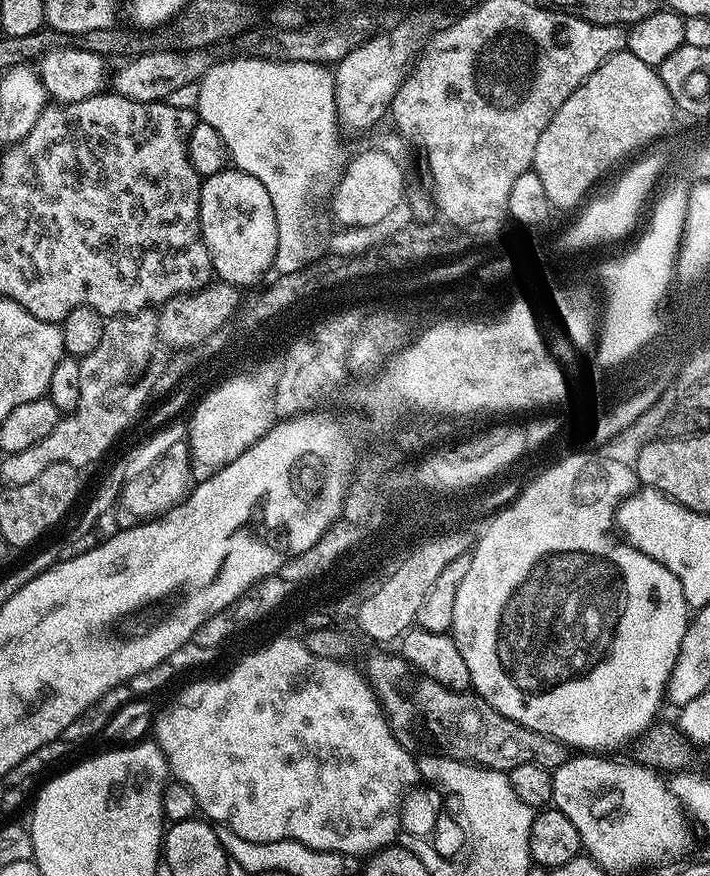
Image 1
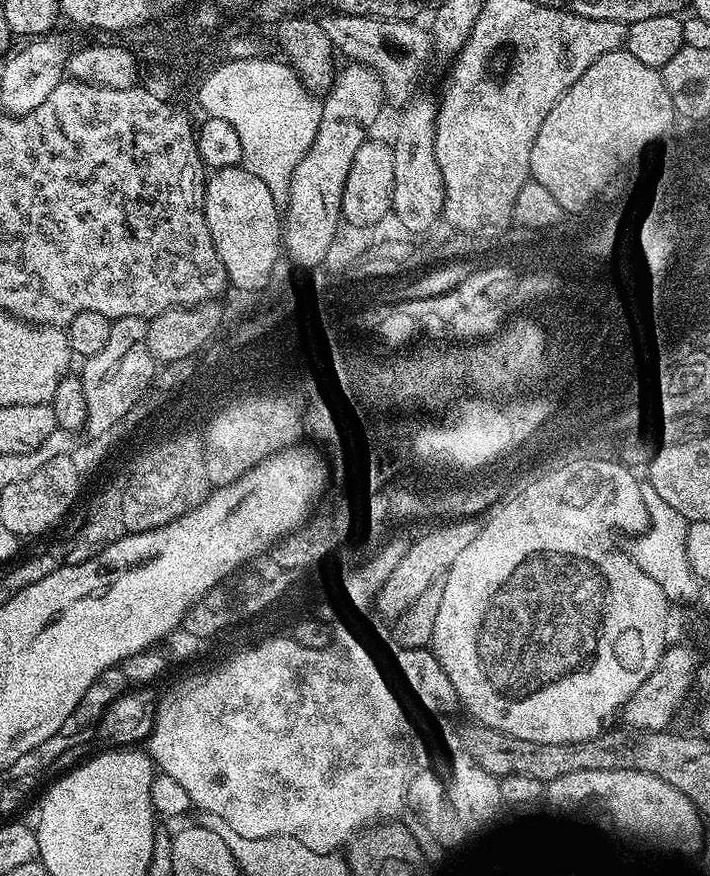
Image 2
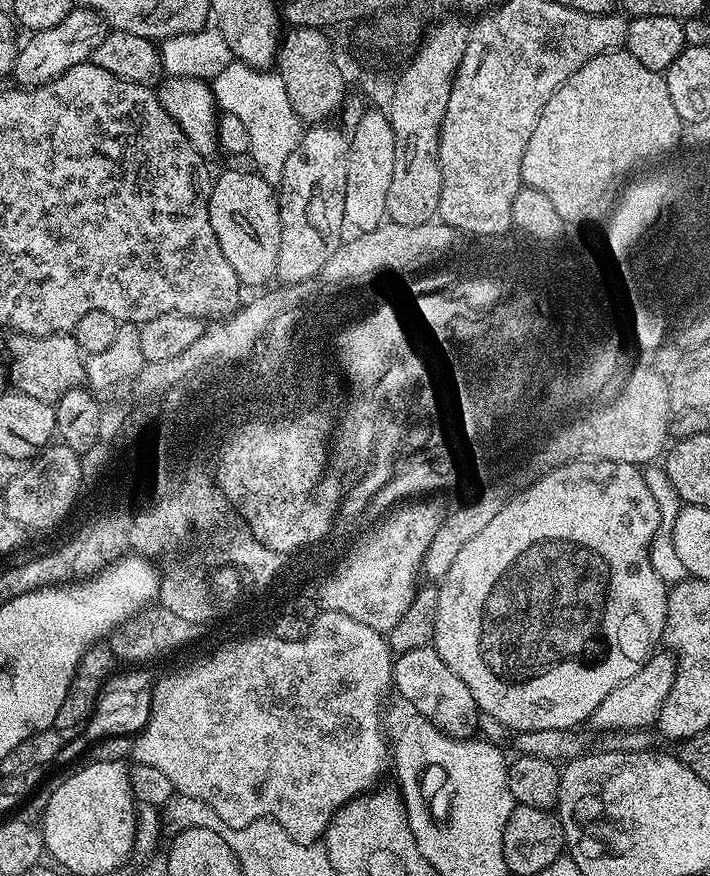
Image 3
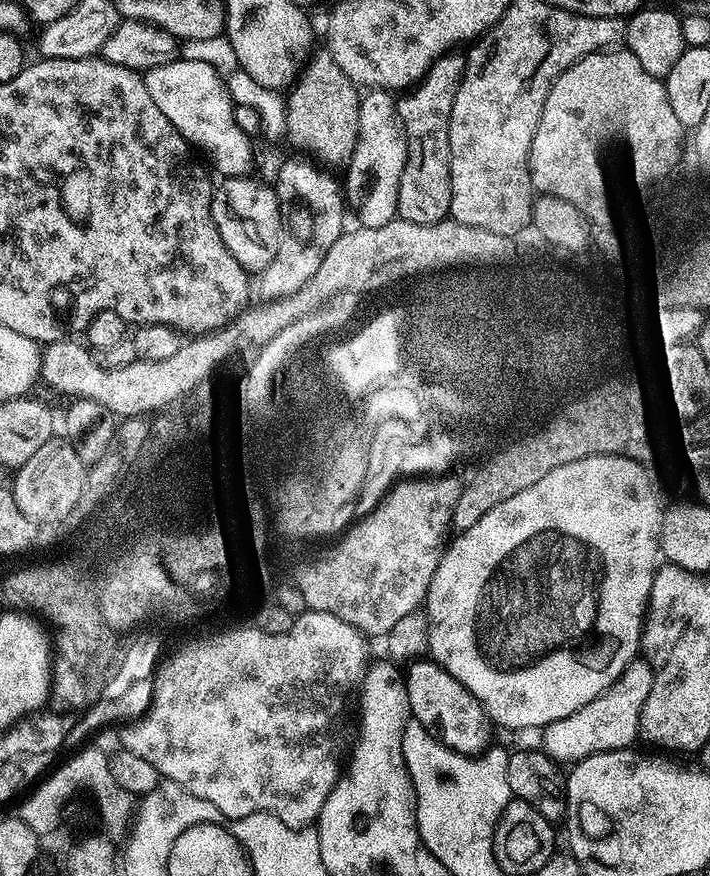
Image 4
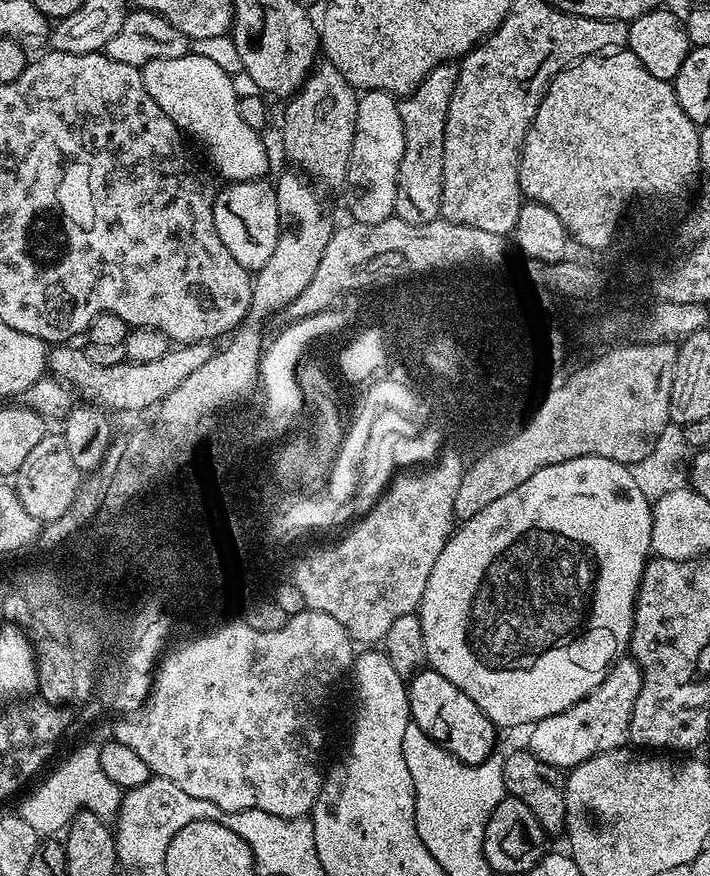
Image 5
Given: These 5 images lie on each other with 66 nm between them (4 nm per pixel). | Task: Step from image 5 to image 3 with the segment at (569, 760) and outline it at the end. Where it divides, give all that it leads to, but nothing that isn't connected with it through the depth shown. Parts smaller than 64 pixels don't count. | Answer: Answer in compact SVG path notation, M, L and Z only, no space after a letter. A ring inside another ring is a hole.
M660 651L649 656L638 674L634 674L634 678L623 680L617 688L610 690L610 694L606 694L606 698L602 698L590 721L591 727L596 727L597 733L625 732L631 728L648 730L655 725L662 710L662 702L666 702L676 677L675 659L667 651Z

